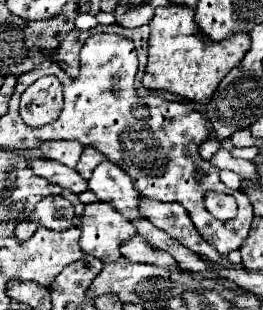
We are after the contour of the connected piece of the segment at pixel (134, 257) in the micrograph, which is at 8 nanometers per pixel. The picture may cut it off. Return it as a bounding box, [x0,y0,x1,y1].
[120,234,178,268]

